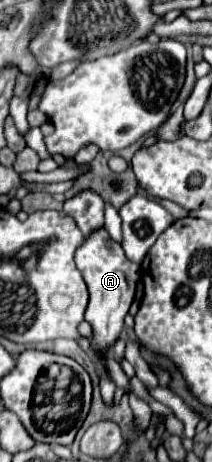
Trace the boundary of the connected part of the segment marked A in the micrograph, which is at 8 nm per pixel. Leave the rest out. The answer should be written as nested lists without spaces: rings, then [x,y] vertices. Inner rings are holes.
[[[98,229],[92,235],[86,237],[84,245],[76,251],[76,265],[84,275],[84,281],[90,291],[90,303],[86,309],[86,321],[92,325],[92,349],[94,349],[94,367],[98,371],[98,377],[108,375],[106,367],[102,363],[102,357],[106,351],[120,339],[124,329],[124,317],[128,315],[128,309],[134,301],[136,293],[136,281],[140,279],[140,265],[132,263],[126,255],[122,245],[114,243],[106,229]]]

